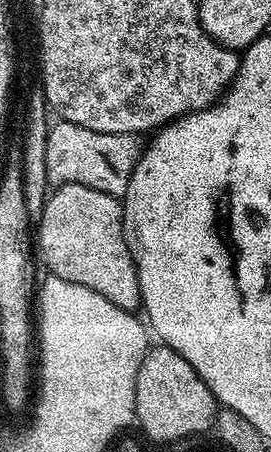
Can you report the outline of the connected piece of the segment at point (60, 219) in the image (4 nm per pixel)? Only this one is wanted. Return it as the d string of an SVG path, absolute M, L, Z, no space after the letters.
M62 185L53 188L51 192L40 213L40 230L37 228L34 233L35 248L38 250L39 260L41 257L48 268L47 272L58 279L90 287L90 291L98 291L102 299L110 299L110 303L118 307L129 311L139 310L141 303L138 271L124 238L124 207L121 198L81 185Z

